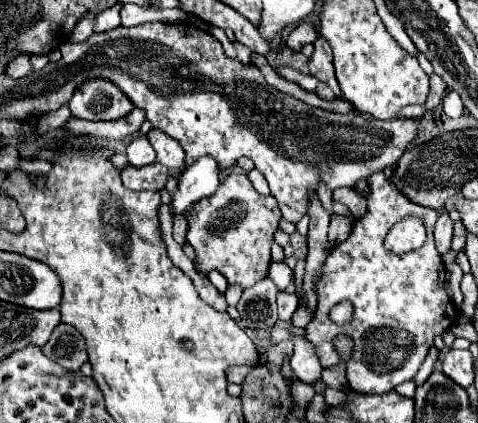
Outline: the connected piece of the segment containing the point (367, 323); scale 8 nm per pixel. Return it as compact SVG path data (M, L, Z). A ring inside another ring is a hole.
M383 172L371 174L367 184L367 212L355 220L349 238L331 248L315 280L317 312L307 328L327 328L329 342L339 334L351 336L355 340L355 350L345 364L349 388L363 394L381 394L415 378L425 356L433 348L433 340L451 326L459 312L445 292L445 264L433 244L433 228L439 212L411 202ZM407 214L423 218L427 240L419 250L393 254L383 248L383 240L389 228ZM345 300L353 304L353 318L345 324L335 324L329 312Z

